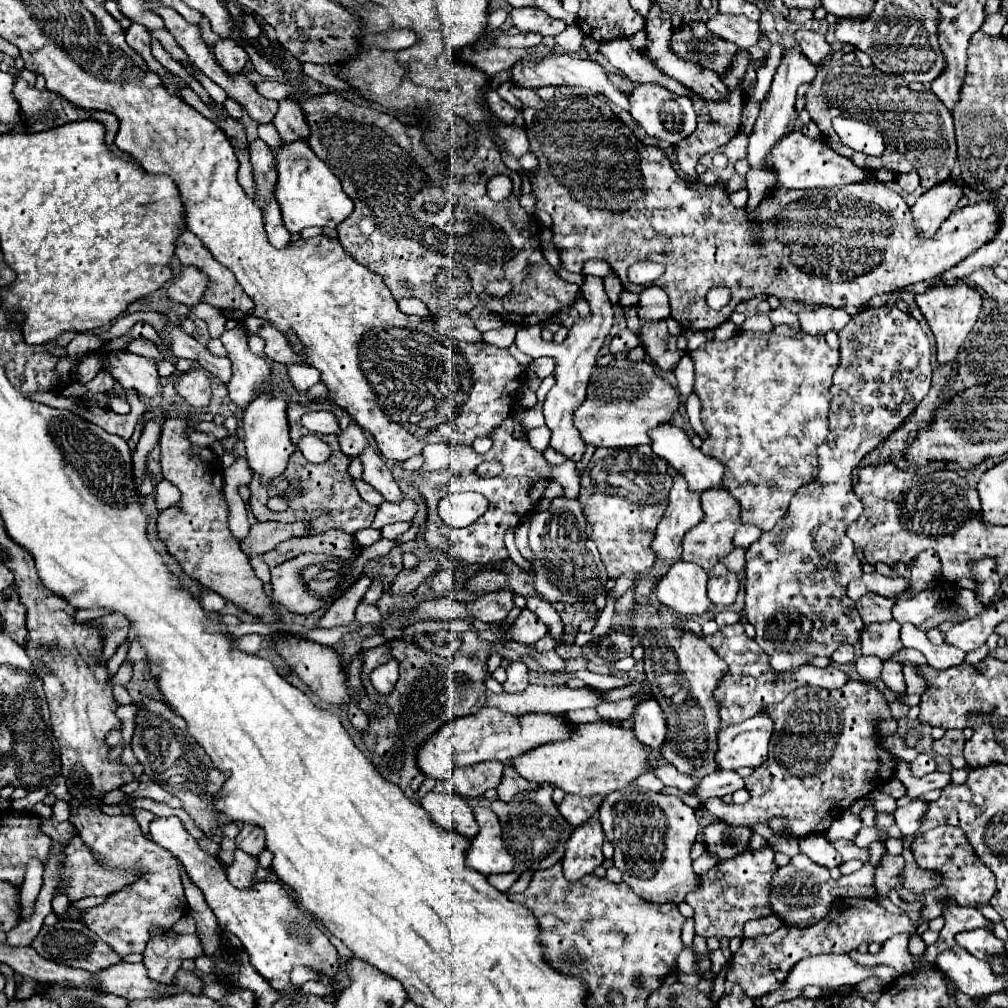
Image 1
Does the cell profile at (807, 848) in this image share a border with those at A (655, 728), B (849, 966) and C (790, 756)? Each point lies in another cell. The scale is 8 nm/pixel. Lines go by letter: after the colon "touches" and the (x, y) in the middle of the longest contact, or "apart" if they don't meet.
A: apart
B: apart
C: touches (811, 833)

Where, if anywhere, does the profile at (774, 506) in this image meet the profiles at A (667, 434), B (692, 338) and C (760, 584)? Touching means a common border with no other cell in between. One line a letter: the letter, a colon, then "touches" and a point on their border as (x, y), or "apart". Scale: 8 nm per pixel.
A: touches (712, 457)
B: touches (697, 347)
C: touches (828, 410)

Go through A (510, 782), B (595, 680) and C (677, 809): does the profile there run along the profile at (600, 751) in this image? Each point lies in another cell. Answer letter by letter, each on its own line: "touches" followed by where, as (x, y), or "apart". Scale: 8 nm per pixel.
A: touches (521, 775)
B: apart
C: touches (618, 790)

